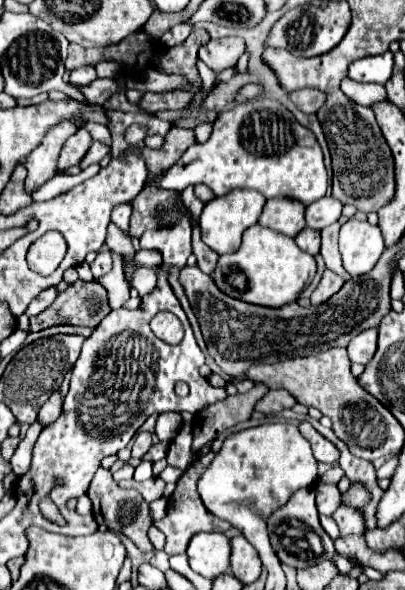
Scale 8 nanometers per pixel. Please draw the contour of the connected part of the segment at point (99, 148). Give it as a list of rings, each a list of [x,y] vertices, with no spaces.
[[[93,142],[93,144],[91,144],[91,148],[87,150],[87,154],[83,156],[83,160],[79,162],[81,170],[83,170],[83,168],[87,168],[89,164],[101,162],[101,158],[105,158],[107,154],[109,154],[109,148],[107,148],[105,144],[101,144],[101,142]]]

